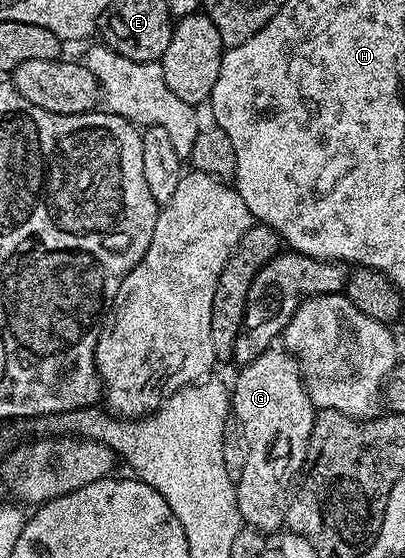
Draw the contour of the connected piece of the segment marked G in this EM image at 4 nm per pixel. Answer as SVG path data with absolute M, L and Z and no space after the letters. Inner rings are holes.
M272 348L266 350L257 360L238 371L235 386L230 387L231 408L233 417L241 420L249 440L249 461L245 464L245 472L241 472L241 480L237 483L237 508L246 525L262 532L284 529L287 520L287 509L291 503L293 483L297 475L304 469L307 461L307 445L311 443L311 433L315 423L317 408L307 394L303 376L299 372L299 362L295 355L288 354L286 349Z

